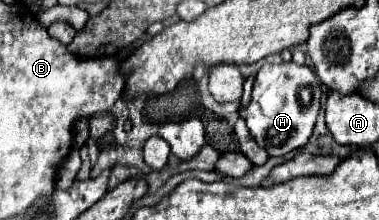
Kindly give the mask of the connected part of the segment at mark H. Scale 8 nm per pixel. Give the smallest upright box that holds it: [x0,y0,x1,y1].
[241,63,321,157]

